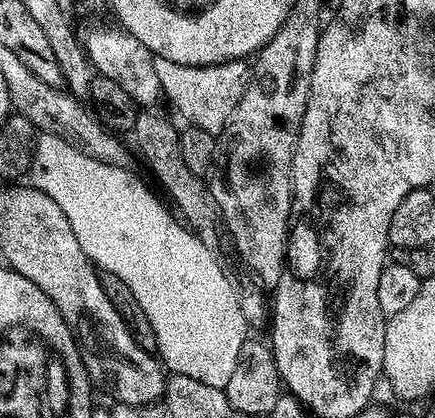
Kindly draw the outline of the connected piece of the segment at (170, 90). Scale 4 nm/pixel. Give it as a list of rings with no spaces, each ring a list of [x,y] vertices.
[[[155,57],[154,67],[156,69],[156,79],[160,79],[162,97],[165,100],[170,100],[171,107],[186,120],[185,124],[187,126],[202,129],[205,133],[211,135],[217,134],[230,120],[240,95],[246,89],[248,80],[248,65],[242,59],[221,61],[219,65],[181,65],[180,63],[172,63],[172,59]]]

